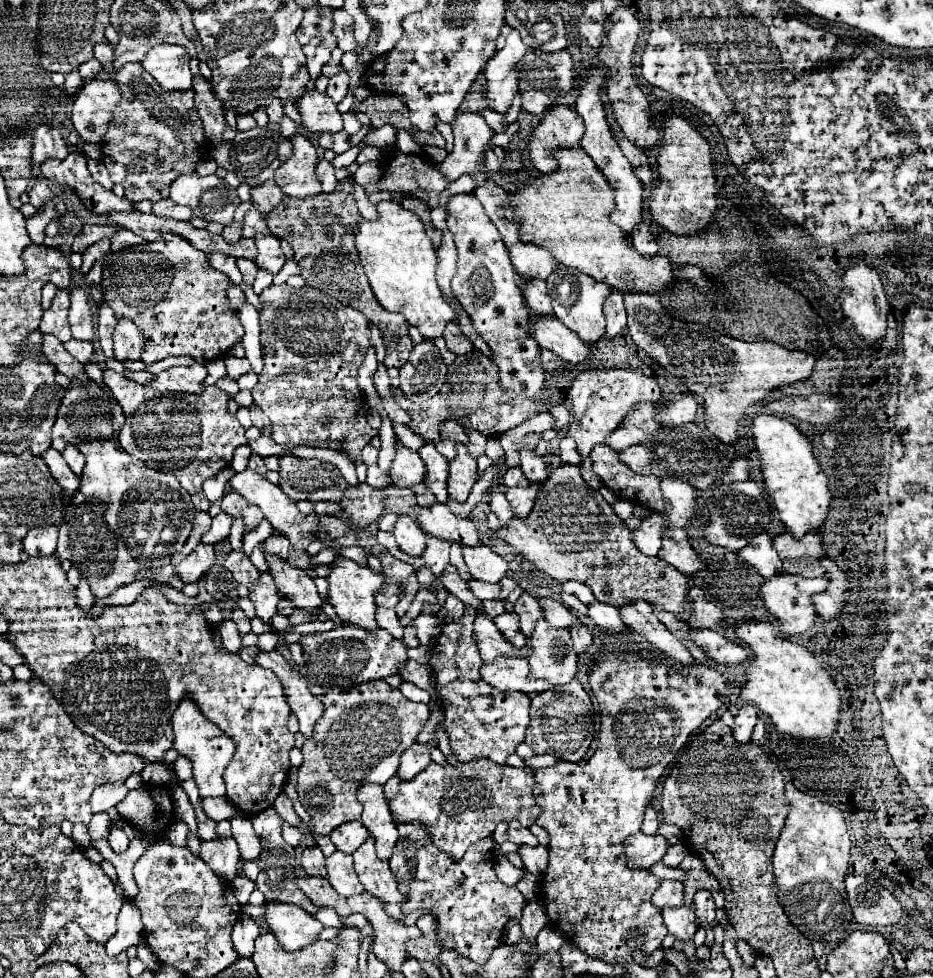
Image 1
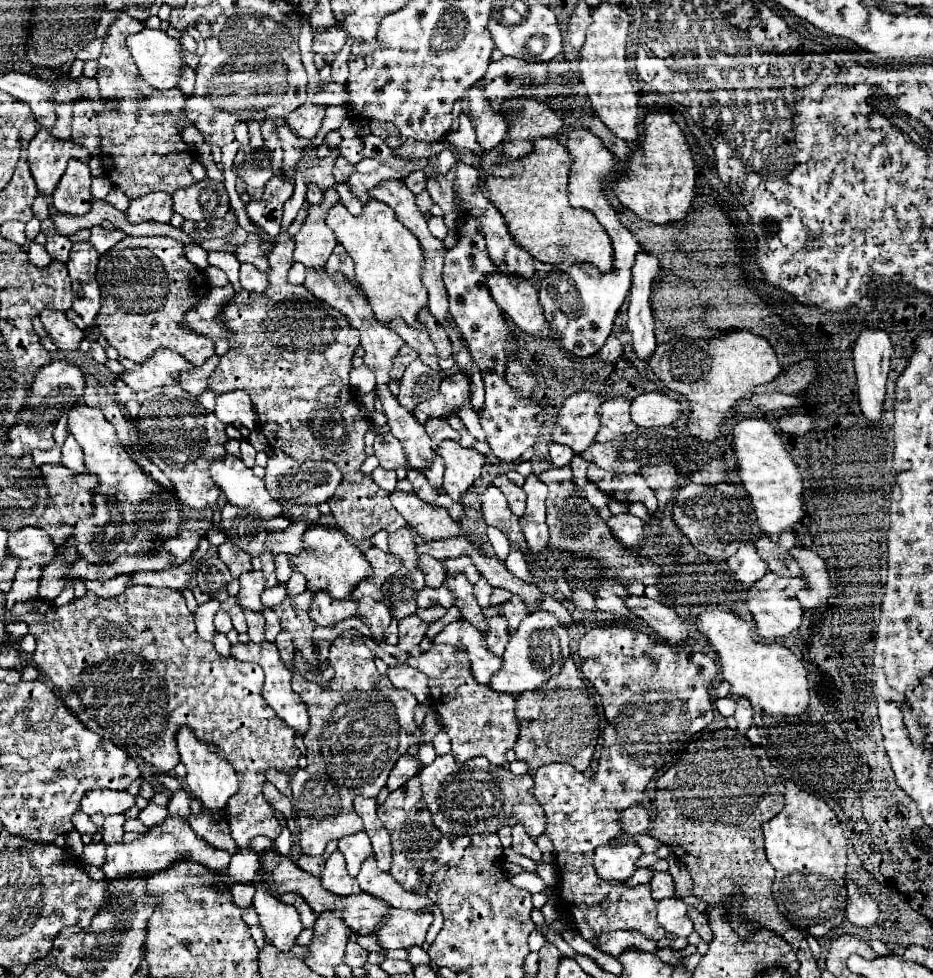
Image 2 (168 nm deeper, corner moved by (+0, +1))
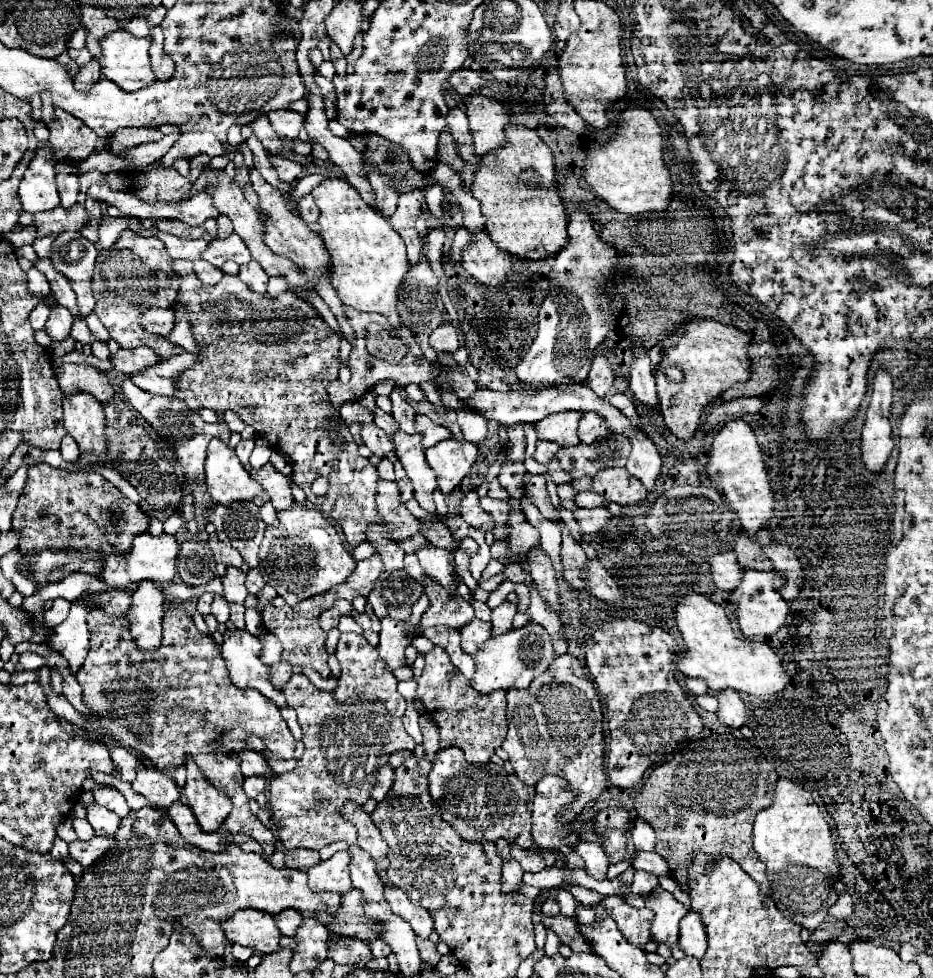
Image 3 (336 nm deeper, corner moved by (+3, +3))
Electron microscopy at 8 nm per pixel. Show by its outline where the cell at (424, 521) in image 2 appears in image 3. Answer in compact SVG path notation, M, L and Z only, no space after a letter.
M380 480L378 492L376 492L376 504L392 540L402 542L414 534L422 534L420 532L422 520L414 518L406 508L406 504L400 500L396 482Z

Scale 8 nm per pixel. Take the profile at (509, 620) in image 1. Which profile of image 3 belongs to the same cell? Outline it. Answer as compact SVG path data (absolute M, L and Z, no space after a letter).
M474 618L470 624L466 624L462 628L462 650L470 656L474 656L474 652L478 652L478 648L492 636L492 624L490 622L482 622L478 618Z

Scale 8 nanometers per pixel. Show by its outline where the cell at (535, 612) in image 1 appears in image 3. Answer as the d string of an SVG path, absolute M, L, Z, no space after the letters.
M502 602L498 608L492 610L492 630L494 634L504 634L512 628L512 618L516 614L514 602Z

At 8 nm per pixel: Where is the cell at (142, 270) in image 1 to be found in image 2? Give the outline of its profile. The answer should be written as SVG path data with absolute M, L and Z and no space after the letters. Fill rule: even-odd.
M125 236L109 252L99 258L97 282L101 288L101 310L93 322L107 342L117 348L119 356L133 362L143 362L157 350L157 346L169 346L177 350L189 364L201 366L209 356L215 354L213 342L195 332L185 330L179 320L185 312L193 310L197 302L205 296L207 286L201 290L203 274L195 268L183 252L183 244L173 238L135 238ZM193 286L195 292L185 300L187 288Z

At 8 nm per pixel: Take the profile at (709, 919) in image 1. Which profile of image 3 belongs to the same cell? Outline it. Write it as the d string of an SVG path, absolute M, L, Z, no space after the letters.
M692 910L680 920L680 942L678 944L688 956L694 956L698 960L706 954L706 948L708 948L706 930L704 930L700 916Z

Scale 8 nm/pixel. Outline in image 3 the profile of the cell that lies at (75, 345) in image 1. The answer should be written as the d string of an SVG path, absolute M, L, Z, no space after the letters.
M56 306L50 312L50 318L46 322L46 332L52 340L62 342L70 336L70 328L72 328L72 314L68 308L64 306Z

